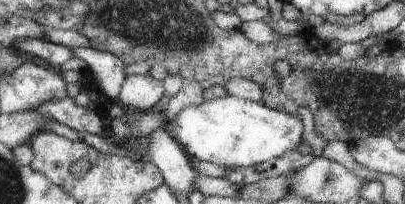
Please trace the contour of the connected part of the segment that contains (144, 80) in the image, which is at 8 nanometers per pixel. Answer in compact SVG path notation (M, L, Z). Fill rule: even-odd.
M132 74L123 77L118 101L131 110L151 109L164 95L162 83L146 74Z

